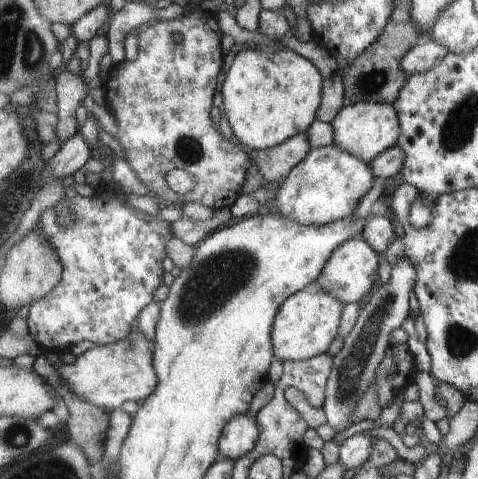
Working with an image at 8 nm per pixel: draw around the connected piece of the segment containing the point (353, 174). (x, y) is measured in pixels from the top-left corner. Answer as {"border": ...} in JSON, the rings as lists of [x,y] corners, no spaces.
{"border":[[[336,145],[310,149],[306,157],[299,161],[279,181],[275,195],[275,209],[278,215],[306,227],[320,227],[334,223],[338,219],[350,217],[358,202],[372,187],[375,177],[387,179],[393,177],[402,167],[402,153],[398,147],[389,147],[377,155],[370,163],[360,161],[358,157],[338,149]]]}

